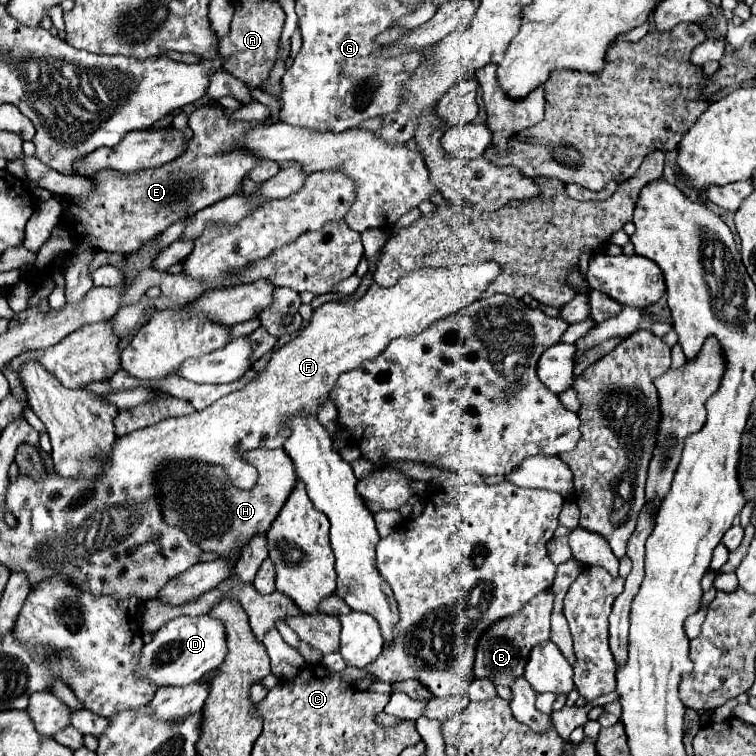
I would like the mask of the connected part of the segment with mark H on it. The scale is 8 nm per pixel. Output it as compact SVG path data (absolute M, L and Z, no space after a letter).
M253 449L243 459L259 471L257 485L249 491L233 487L223 467L201 461L167 463L157 471L157 497L165 523L183 529L201 551L213 551L221 559L231 559L231 567L239 559L241 547L253 535L265 533L271 527L297 481L293 461L283 449Z

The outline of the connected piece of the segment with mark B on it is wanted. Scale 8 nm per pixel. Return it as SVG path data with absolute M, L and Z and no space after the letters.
M541 591L531 599L531 603L523 605L523 611L519 615L509 615L507 619L501 619L479 639L479 651L475 651L475 667L473 667L473 677L475 679L491 679L495 685L505 685L511 687L517 677L523 675L529 653L533 647L539 643L549 641L549 617L551 617L551 607L553 607L553 595L551 591Z

